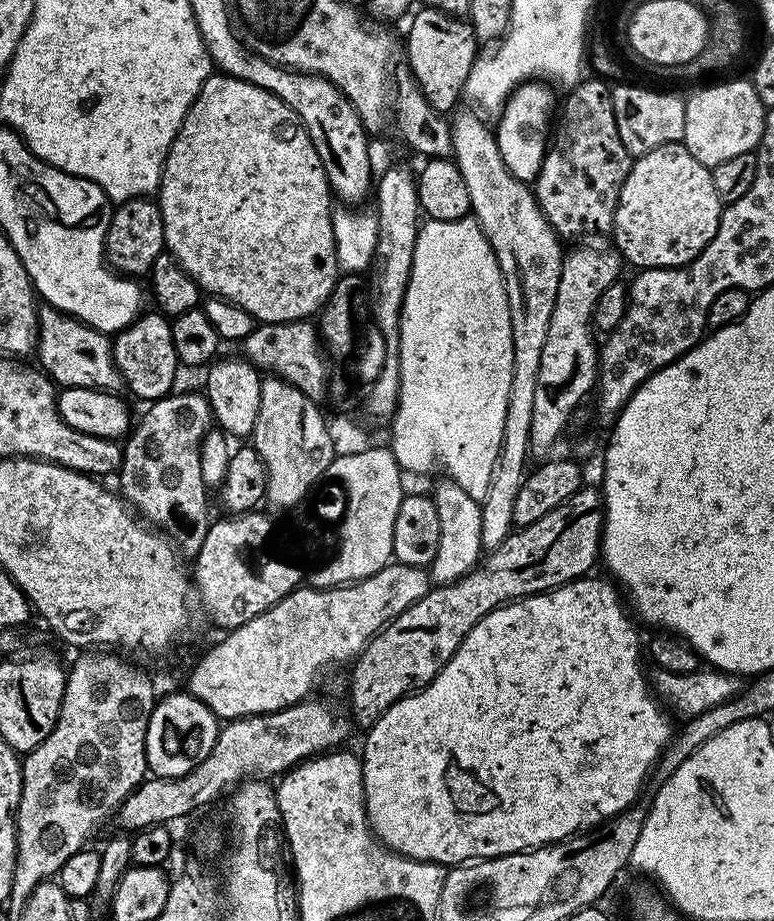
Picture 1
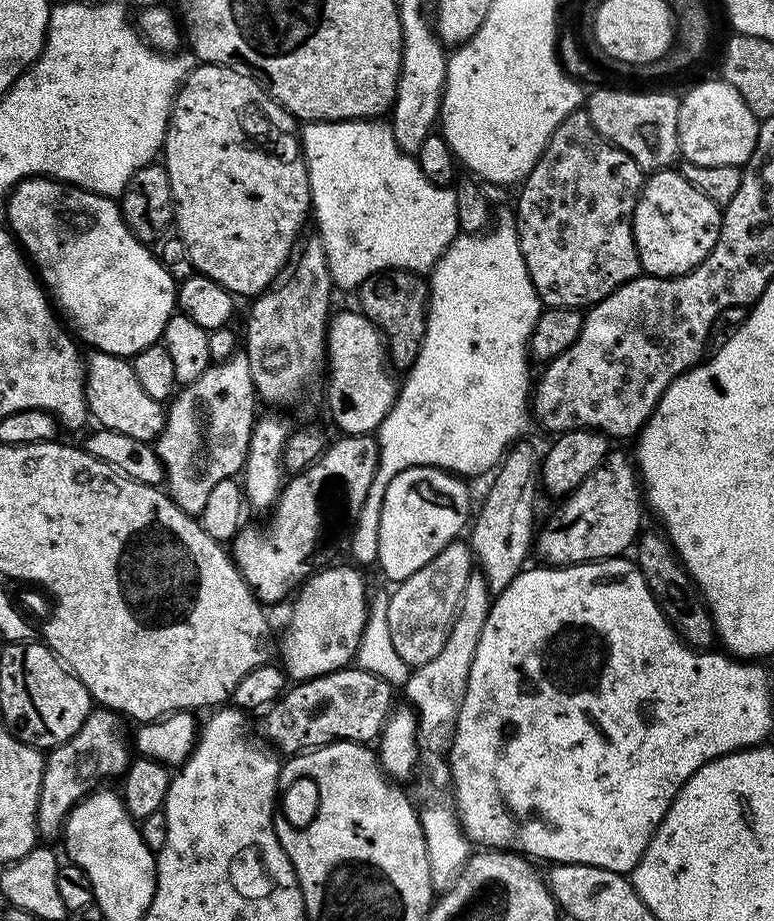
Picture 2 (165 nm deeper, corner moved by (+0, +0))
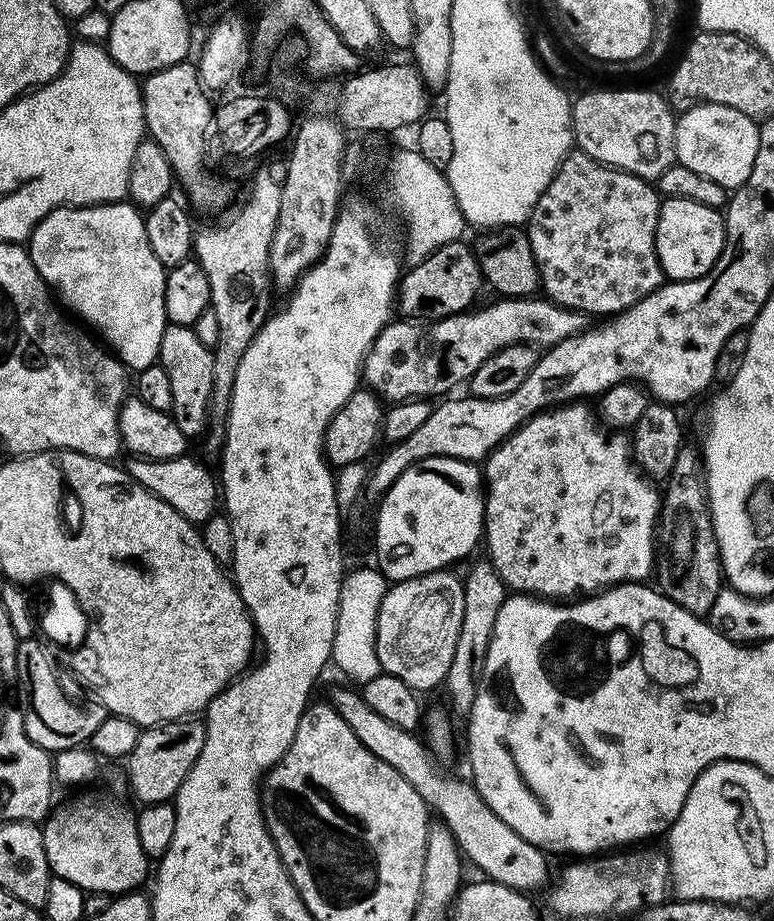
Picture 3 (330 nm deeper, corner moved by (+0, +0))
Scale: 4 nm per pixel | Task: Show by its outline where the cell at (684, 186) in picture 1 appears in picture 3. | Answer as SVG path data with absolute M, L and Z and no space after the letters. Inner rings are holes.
M667 198L661 203L656 231L656 253L669 281L702 278L718 262L724 245L724 217L717 209L690 202L686 198Z

